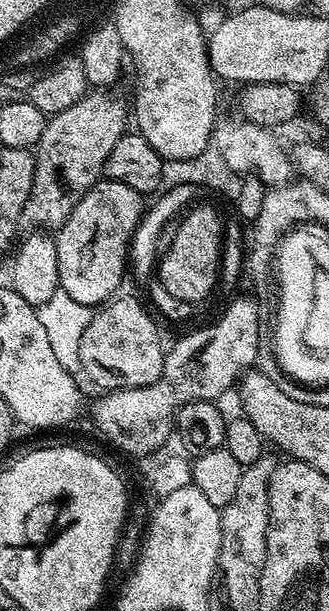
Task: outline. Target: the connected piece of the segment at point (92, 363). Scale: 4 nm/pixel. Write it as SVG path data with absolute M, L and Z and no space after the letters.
M114 297L104 303L92 315L90 323L83 331L82 339L79 341L80 369L89 373L89 378L99 385L105 386L106 391L120 390L131 386L146 386L155 384L155 380L161 378L161 373L165 367L165 355L167 353L166 343L161 343L161 334L157 331L157 322L145 311L146 303L140 302L137 298Z

